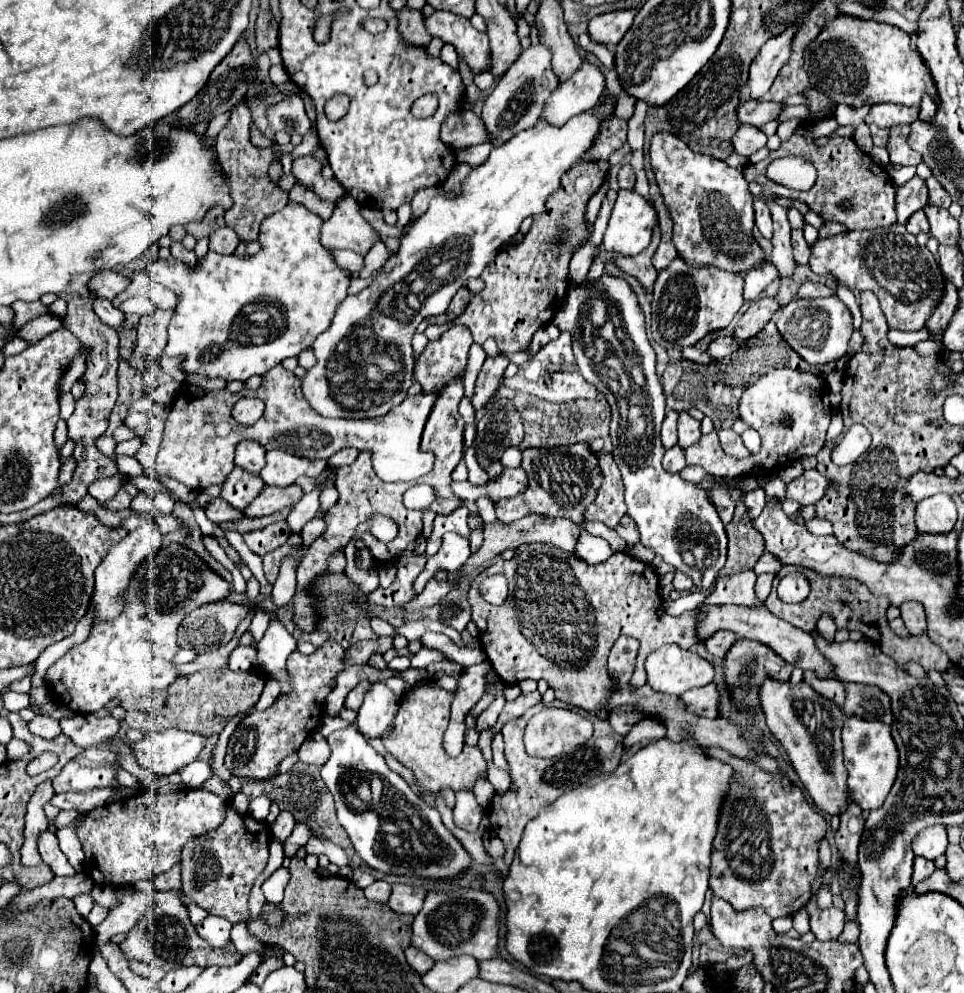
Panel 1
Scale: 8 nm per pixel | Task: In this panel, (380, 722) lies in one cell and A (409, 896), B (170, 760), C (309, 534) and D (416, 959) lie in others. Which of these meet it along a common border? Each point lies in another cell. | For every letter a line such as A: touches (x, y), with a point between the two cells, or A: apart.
A: apart
B: apart
C: apart
D: apart

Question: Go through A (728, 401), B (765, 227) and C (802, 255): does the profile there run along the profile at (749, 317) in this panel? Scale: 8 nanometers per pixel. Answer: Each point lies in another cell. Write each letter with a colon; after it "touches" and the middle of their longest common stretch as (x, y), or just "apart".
A: touches (757, 333)
B: apart
C: apart

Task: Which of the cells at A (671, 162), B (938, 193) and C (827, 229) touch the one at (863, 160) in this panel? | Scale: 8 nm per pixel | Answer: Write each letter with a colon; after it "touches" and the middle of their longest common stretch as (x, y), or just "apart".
A: touches (744, 177)
B: apart
C: touches (838, 223)

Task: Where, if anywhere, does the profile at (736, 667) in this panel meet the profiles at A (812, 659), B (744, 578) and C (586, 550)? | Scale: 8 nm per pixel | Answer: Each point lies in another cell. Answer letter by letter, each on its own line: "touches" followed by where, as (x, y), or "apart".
A: touches (768, 647)
B: apart
C: apart

